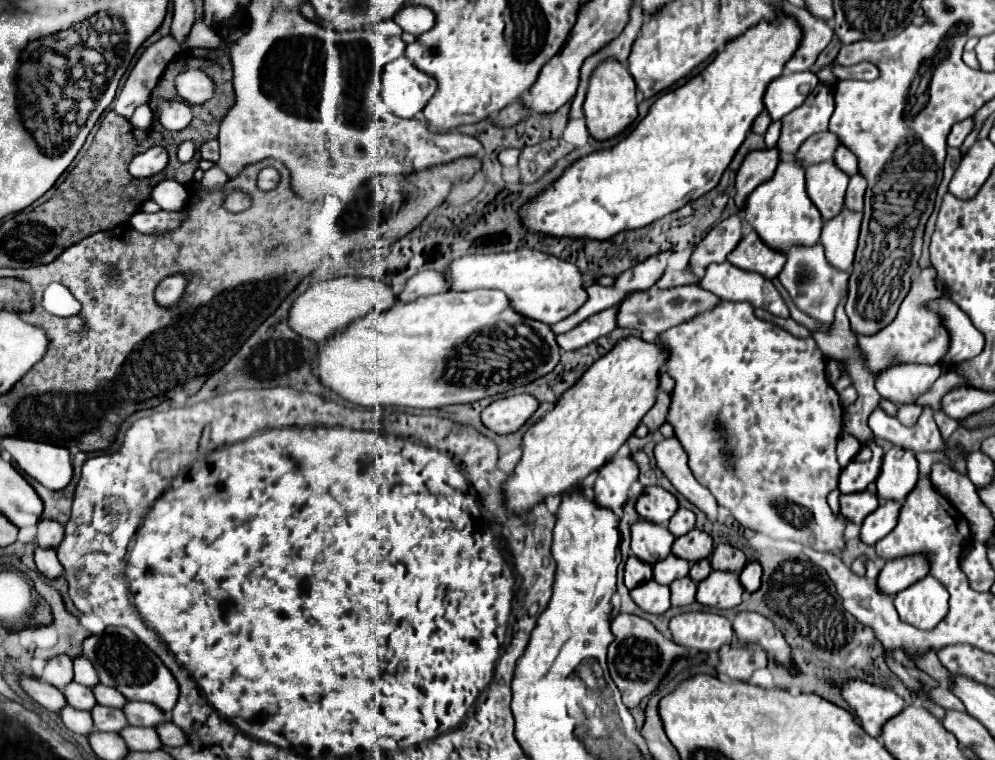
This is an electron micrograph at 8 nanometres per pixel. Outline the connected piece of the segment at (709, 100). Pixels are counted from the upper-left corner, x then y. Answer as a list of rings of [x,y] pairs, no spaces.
[[[784,16],[778,24],[762,22],[746,30],[746,34],[718,52],[706,70],[692,76],[686,84],[662,94],[650,106],[648,116],[642,118],[618,144],[572,162],[560,178],[534,196],[534,200],[522,208],[522,224],[526,224],[526,230],[544,236],[586,236],[592,240],[610,240],[620,232],[644,228],[716,188],[722,172],[744,142],[754,118],[764,108],[762,96],[766,86],[782,74],[784,64],[796,52],[794,48],[798,48],[798,40],[800,28],[790,16]]]

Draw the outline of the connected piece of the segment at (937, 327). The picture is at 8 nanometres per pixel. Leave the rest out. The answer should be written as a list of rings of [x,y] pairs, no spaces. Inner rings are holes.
[[[924,268],[916,280],[916,284],[912,284],[908,296],[902,301],[892,324],[888,324],[886,328],[882,328],[882,332],[878,332],[874,336],[858,336],[858,346],[866,354],[868,366],[874,374],[894,362],[936,364],[944,358],[946,348],[948,348],[948,332],[942,328],[938,314],[928,312],[924,308],[924,302],[928,302],[932,298],[940,298],[940,296],[942,296],[942,284],[936,280],[936,270]],[[938,340],[942,340],[942,344]]]

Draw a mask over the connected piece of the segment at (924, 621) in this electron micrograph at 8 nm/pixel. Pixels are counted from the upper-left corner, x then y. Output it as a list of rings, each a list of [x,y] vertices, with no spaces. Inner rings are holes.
[[[926,576],[896,594],[894,606],[902,622],[920,630],[932,630],[948,612],[948,592],[936,578]]]

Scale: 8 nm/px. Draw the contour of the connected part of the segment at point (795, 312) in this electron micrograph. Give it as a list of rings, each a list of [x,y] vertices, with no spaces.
[[[788,298],[788,300],[784,300],[786,302],[786,306],[788,306],[788,310],[790,310],[790,316],[796,320],[796,322],[800,322],[800,324],[804,324],[808,330],[826,330],[824,326],[820,326],[818,322],[814,322],[810,316],[806,316],[804,312],[800,312],[796,306],[794,306],[794,302]]]

